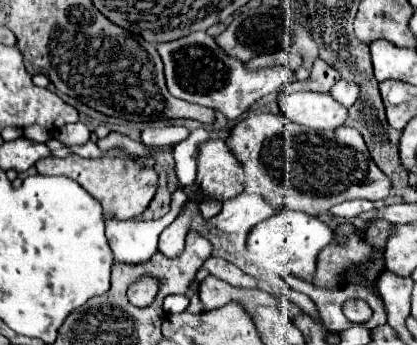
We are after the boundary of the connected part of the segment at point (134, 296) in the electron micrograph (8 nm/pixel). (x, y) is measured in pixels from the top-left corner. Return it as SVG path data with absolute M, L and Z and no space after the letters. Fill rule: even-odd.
M143 276L141 280L137 280L133 286L129 286L129 300L135 304L135 306L149 306L157 294L157 280L155 278L149 278L149 276Z

